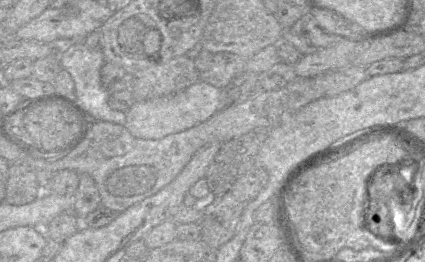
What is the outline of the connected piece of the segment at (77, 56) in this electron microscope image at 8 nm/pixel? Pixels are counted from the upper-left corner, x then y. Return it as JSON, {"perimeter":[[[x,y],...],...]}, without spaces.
{"perimeter":[[[83,42],[60,48],[56,53],[62,69],[65,69],[74,81],[75,100],[93,117],[94,121],[109,121],[125,126],[126,112],[114,110],[109,106],[110,93],[100,81],[100,71],[105,63],[102,51],[91,49]]]}

